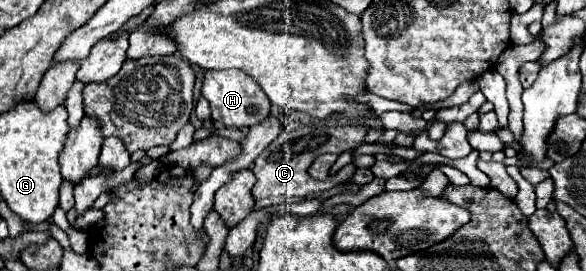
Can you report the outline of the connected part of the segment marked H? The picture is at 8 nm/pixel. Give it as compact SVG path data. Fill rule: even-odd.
M207 70L201 94L209 100L213 120L223 122L227 128L249 128L269 116L269 98L263 94L263 90L259 90L259 84L241 70Z

